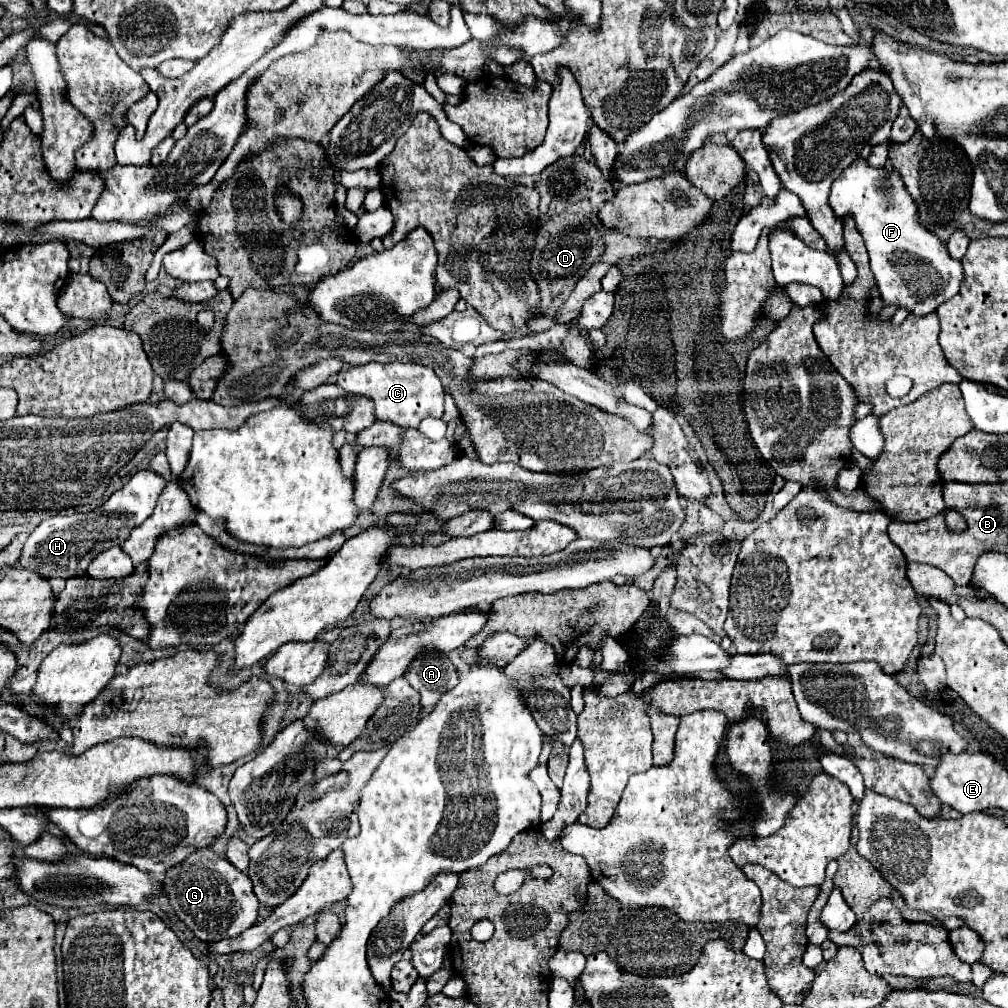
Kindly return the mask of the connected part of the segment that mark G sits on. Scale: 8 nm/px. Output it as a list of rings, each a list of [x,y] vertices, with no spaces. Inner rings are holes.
[[[211,849],[193,851],[185,861],[169,867],[163,879],[163,891],[175,915],[203,941],[213,941],[215,935],[239,935],[255,925],[259,901],[253,895],[247,873],[237,871],[237,867]]]

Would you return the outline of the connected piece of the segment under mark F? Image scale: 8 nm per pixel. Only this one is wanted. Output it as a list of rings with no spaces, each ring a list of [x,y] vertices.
[[[859,157],[835,179],[829,205],[839,219],[853,217],[857,223],[885,305],[905,307],[913,315],[929,315],[957,295],[965,277],[961,261],[947,253],[947,243],[941,243],[937,235],[921,225],[917,219],[917,203],[905,191],[905,183],[901,183],[897,171],[871,167]]]

